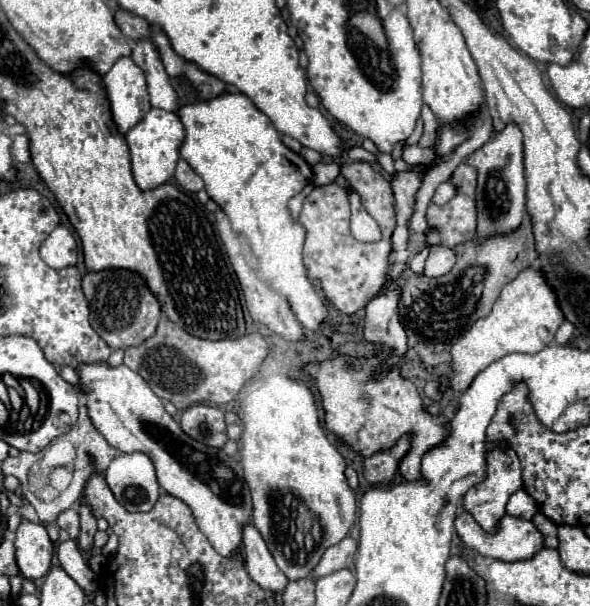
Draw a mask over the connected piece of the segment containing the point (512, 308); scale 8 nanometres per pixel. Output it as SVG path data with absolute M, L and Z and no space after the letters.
M525 269L517 275L517 279L503 287L499 301L495 303L489 317L479 319L469 333L465 333L451 349L455 377L451 379L453 389L469 387L473 375L489 367L489 363L501 359L507 353L537 353L541 347L547 347L553 341L555 331L563 323L561 311L557 311L557 303L553 303L553 291L545 287L545 279L541 279L541 271Z

